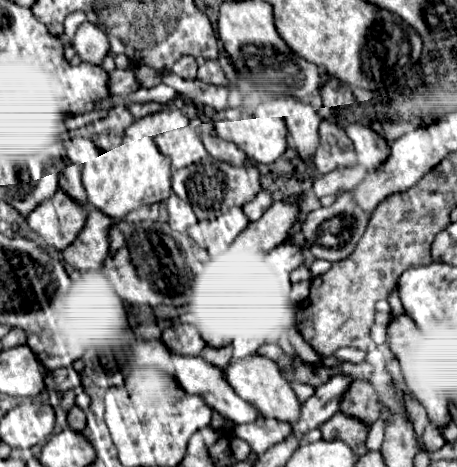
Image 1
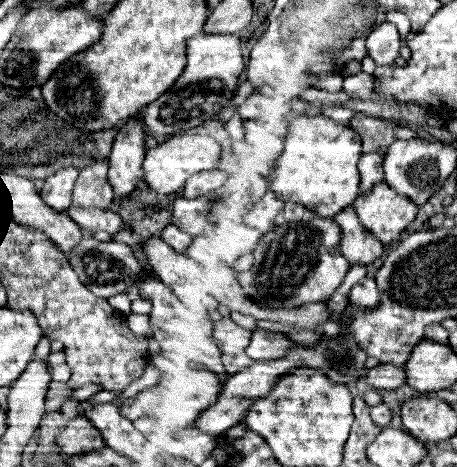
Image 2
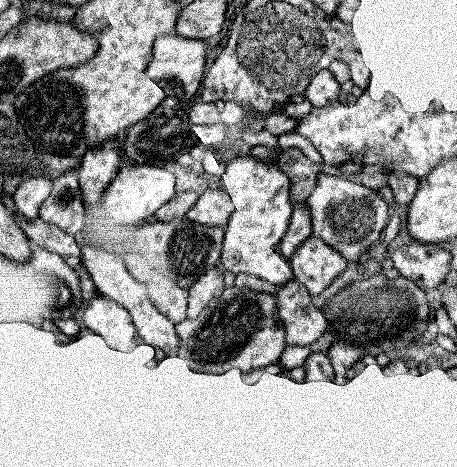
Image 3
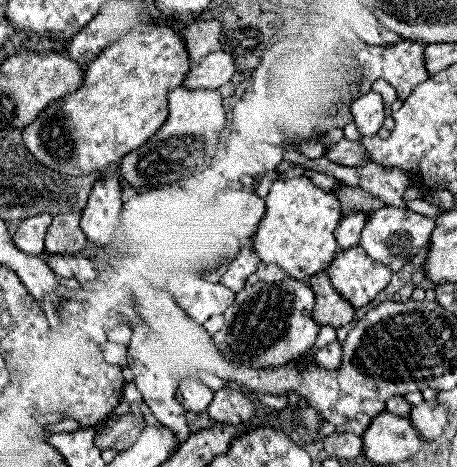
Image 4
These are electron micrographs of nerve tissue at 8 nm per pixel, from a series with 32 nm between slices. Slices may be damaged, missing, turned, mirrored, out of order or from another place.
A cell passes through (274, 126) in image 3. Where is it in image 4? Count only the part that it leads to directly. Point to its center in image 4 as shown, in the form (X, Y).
(350, 153)

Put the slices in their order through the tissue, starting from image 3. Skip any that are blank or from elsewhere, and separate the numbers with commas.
3, 1, 2, 4

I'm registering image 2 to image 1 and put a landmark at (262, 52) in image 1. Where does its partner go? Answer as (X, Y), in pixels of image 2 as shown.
(201, 86)

